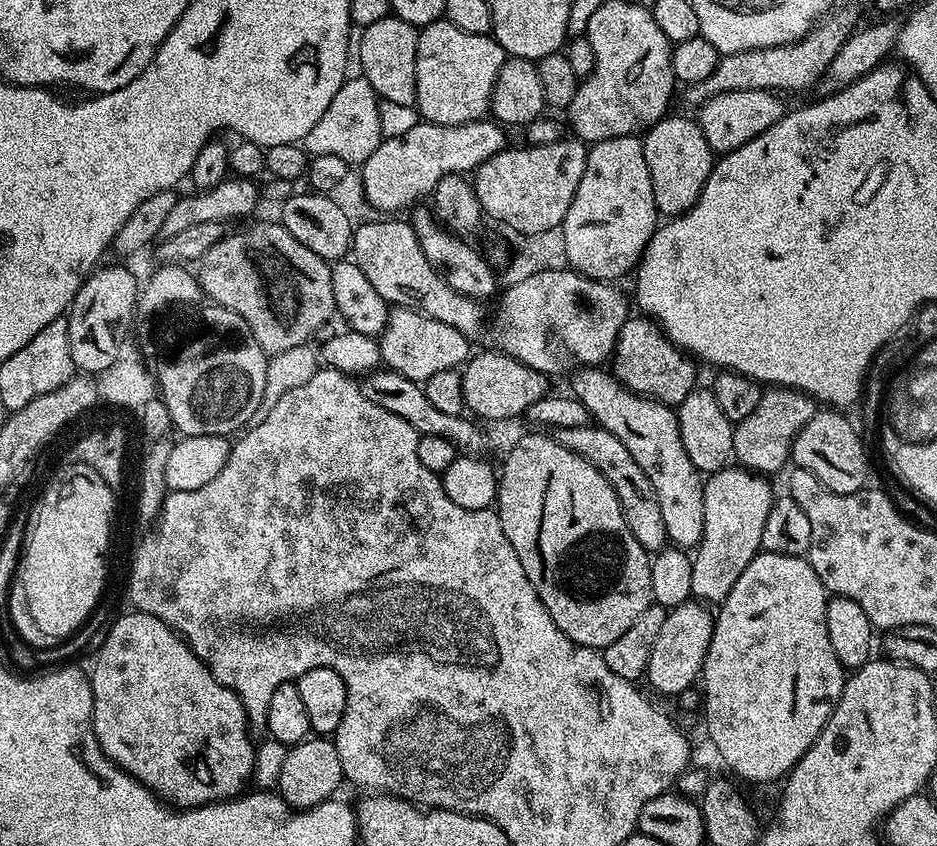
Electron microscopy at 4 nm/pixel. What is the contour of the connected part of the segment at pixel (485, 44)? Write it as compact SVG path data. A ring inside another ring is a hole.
M435 20L419 29L415 107L430 124L461 124L485 119L492 91L506 59L491 35L466 34L449 20Z

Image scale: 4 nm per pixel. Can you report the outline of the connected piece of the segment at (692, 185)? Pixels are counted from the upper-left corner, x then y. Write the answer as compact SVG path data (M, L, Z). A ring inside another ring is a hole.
M669 114L643 133L642 139L657 213L671 218L689 212L700 200L714 163L712 147L706 142L706 134L702 134L699 123L693 117L691 120L688 116Z

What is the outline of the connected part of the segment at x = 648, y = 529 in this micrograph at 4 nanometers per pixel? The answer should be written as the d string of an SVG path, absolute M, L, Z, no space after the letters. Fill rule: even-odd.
M599 426L586 428L555 429L556 440L566 446L566 450L574 450L582 458L586 458L614 486L614 494L618 494L618 502L622 506L622 514L626 518L626 526L630 526L630 534L638 538L641 546L650 554L655 554L669 543L666 525L662 523L662 509L658 507L658 494L654 494L654 486L650 486L650 478L642 474L642 466L634 462L630 450L614 438L606 429Z

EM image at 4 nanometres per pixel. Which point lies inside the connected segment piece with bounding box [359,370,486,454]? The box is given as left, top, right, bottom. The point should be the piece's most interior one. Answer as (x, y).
(403, 396)

